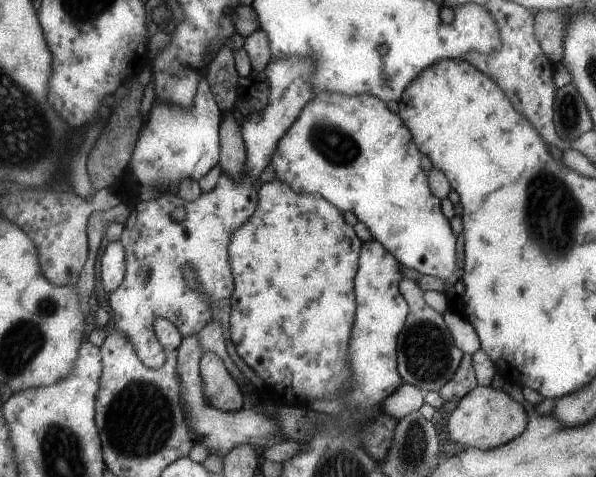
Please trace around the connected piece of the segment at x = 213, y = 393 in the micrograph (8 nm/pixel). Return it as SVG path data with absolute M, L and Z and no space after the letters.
M203 352L200 374L203 378L203 395L210 407L224 412L238 412L245 406L246 398L242 396L240 386L228 374L216 353Z

